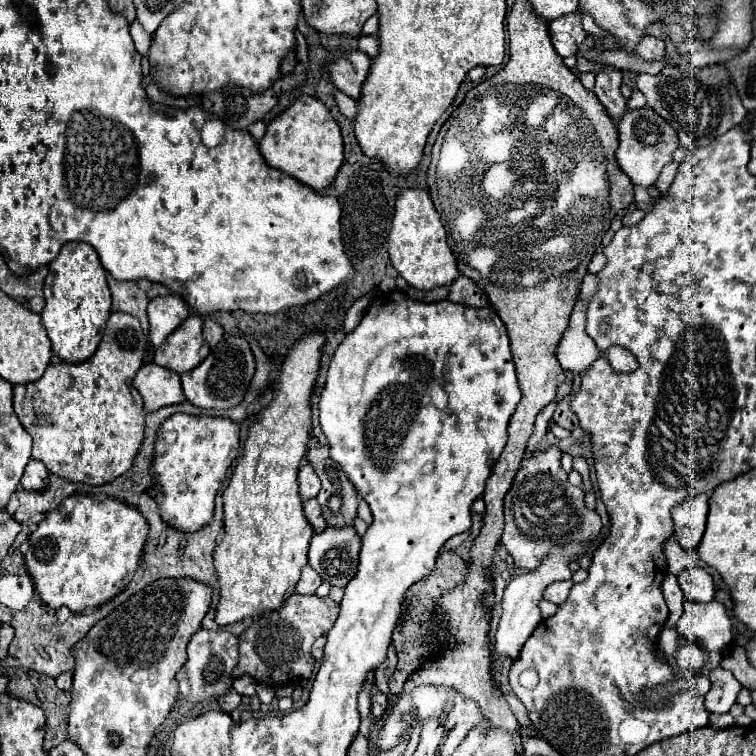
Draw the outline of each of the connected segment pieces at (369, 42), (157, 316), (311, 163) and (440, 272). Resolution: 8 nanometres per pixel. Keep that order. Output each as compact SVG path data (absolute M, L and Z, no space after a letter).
M362 35L358 41L358 49L364 51L370 59L376 59L378 55L378 39L374 35Z
M178 295L154 297L148 305L150 319L150 341L154 347L160 347L166 337L190 315L188 305Z
M302 95L268 125L266 135L260 141L260 151L270 167L296 177L314 191L324 191L342 165L344 141L340 127L326 105L316 97Z
M404 189L396 199L392 231L388 235L388 251L394 269L416 289L430 291L440 285L450 285L458 277L456 259L446 243L446 229L440 221L434 203L424 189Z

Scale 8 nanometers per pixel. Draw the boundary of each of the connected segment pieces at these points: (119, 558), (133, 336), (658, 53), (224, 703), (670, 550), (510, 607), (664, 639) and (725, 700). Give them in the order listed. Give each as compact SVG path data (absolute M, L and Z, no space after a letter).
M84 495L64 499L30 535L30 549L24 555L26 569L36 583L42 601L52 607L68 607L82 613L88 607L100 607L116 597L116 585L130 583L146 543L148 523L134 507L106 499L96 501Z
M110 313L102 341L88 361L78 365L72 363L48 365L42 379L38 379L36 383L16 385L14 411L22 427L34 439L32 457L42 461L52 475L76 483L104 485L126 473L132 467L144 443L146 411L142 407L144 403L140 393L132 387L132 377L136 377L138 369L142 367L144 353L146 353L146 337L140 327L140 321L128 313Z
M646 35L646 37L642 37L642 41L638 43L636 53L638 53L642 59L648 59L648 61L662 59L662 57L664 57L664 41L658 39L658 37Z
M231 688L224 697L218 699L218 704L221 709L231 713L241 704L241 696L233 688Z
M674 537L668 539L668 545L664 545L664 555L668 559L668 571L678 575L680 571L688 569L688 567L694 567L698 565L698 556L695 552L684 550L684 547L680 547L676 543Z
M592 543L584 545L584 547L568 547L568 551L552 551L552 555L548 555L548 559L544 559L544 565L540 565L536 571L528 571L524 575L514 577L502 597L502 617L498 623L498 631L496 631L496 641L494 641L494 655L492 655L492 681L494 685L500 689L500 669L502 669L502 661L508 657L516 657L522 649L522 645L526 643L526 639L534 633L534 629L538 627L538 623L542 621L540 617L540 609L538 603L542 599L544 589L554 583L554 581L562 581L562 579L570 579L572 571L568 569L568 563L586 555L590 551Z
M664 627L662 633L660 633L660 647L664 649L664 653L668 657L674 656L674 651L676 651L676 637L678 637L676 629Z
M716 667L712 669L710 673L710 683L712 683L712 689L706 693L706 709L712 711L712 713L726 713L730 711L730 707L736 703L736 697L740 693L740 683L736 681L736 677L722 669L722 667Z

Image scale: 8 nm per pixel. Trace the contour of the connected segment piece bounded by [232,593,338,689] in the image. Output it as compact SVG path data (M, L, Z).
M294 593L280 607L280 611L276 609L268 615L262 615L260 619L254 619L248 631L240 635L240 661L232 675L250 675L258 683L266 683L272 689L294 677L310 677L314 669L310 647L318 635L326 635L330 631L336 615L338 605L330 597Z

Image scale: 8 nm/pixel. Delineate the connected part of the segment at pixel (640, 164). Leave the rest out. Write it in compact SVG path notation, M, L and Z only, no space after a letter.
M642 107L636 111L626 111L626 115L618 123L618 139L620 147L616 151L616 159L620 169L632 179L634 185L652 187L662 171L664 165L672 161L672 153L678 149L678 135L676 131L650 107Z

